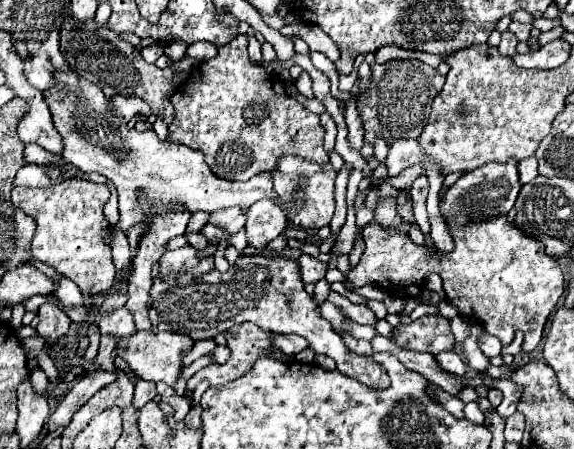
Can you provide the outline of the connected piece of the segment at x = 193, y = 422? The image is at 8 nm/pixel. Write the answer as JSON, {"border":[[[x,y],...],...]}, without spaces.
{"border":[[[200,405],[192,407],[192,409],[190,409],[190,413],[188,413],[188,415],[186,415],[186,419],[184,419],[184,425],[186,425],[186,427],[190,427],[190,429],[200,429],[200,427],[202,427],[200,413],[202,413],[202,407],[200,407]]]}

